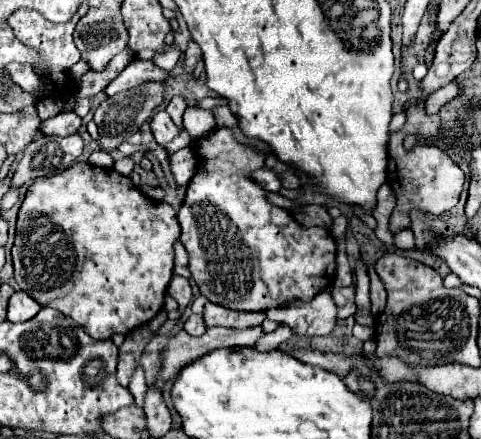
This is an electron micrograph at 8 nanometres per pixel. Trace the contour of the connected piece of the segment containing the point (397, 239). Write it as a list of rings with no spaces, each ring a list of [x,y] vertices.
[[[402,230],[394,236],[394,244],[400,250],[414,250],[414,234],[410,230]]]

